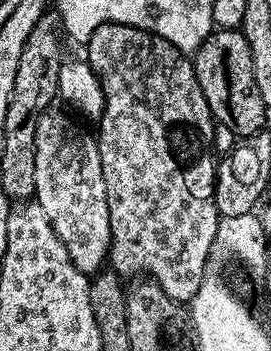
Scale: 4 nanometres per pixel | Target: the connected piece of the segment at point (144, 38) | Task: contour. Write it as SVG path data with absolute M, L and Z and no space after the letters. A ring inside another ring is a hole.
M100 24L96 32L92 32L90 41L85 43L85 61L89 62L92 72L98 74L102 82L102 91L106 97L106 103L102 109L101 118L97 119L96 137L98 139L98 151L100 152L100 168L104 172L104 184L108 196L108 224L110 225L110 257L109 269L115 270L118 277L123 280L134 280L139 276L145 276L149 281L160 284L172 300L188 304L200 292L200 284L208 277L206 261L210 258L210 249L215 249L218 240L218 219L220 217L214 199L214 181L218 175L219 159L214 149L214 114L208 108L208 100L204 100L204 92L200 92L200 84L196 80L194 63L185 54L181 54L175 46L168 44L160 36L148 32L144 28L136 28L128 24Z

